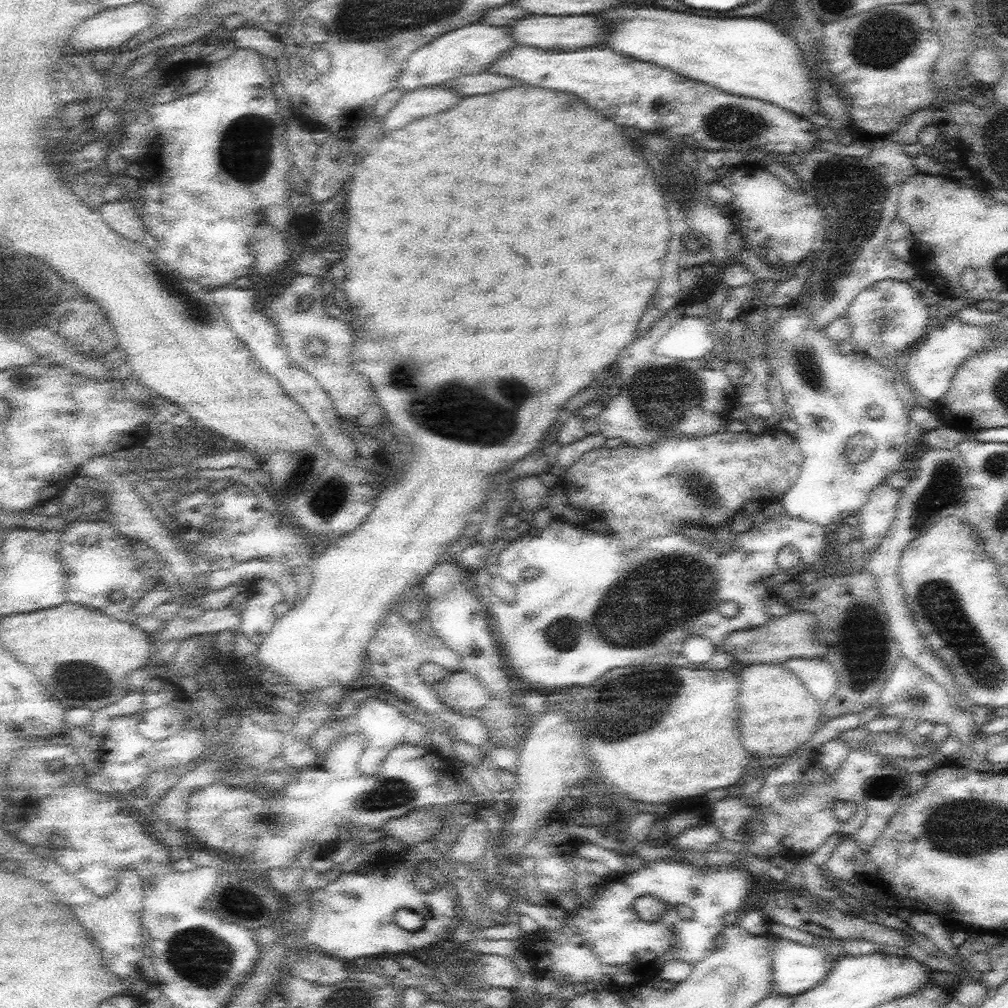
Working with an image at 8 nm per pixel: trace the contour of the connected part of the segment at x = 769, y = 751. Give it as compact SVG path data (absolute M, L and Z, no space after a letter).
M756 664L739 668L740 673L740 722L742 744L752 756L788 756L796 748L806 746L814 732L821 727L823 704L806 690L805 683L784 664Z

